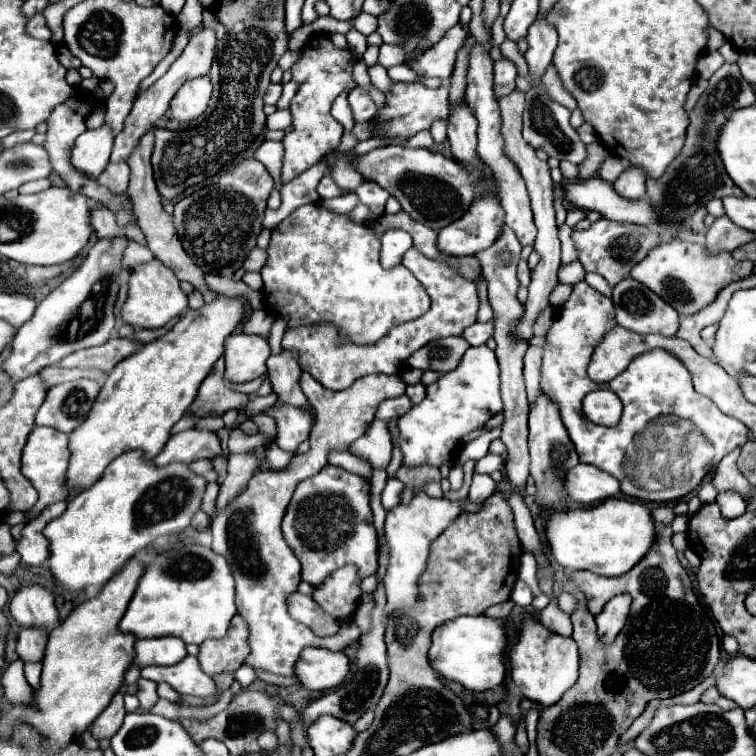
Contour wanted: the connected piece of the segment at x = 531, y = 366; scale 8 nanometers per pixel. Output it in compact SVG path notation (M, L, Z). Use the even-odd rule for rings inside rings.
M530 345L524 357L524 381L528 391L528 403L532 405L540 393L540 347Z

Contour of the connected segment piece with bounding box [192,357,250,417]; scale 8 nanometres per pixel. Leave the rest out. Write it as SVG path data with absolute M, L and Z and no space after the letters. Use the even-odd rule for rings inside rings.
M220 357L208 377L202 381L196 401L192 403L192 413L198 417L222 415L228 409L242 409L250 401L248 395L228 389L224 383L224 357Z

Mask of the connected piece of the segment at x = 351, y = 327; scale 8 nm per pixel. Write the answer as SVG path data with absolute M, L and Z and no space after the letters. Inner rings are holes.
M302 205L272 229L268 261L262 267L262 293L266 295L266 305L270 305L272 313L288 315L288 327L334 323L356 343L376 343L392 327L418 319L430 309L430 297L426 297L426 291L416 277L404 267L394 267L390 271L382 269L378 257L380 237L374 237L374 231L368 225L352 223L346 215L336 215L320 205Z

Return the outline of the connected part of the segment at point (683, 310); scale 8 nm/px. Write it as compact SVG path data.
M676 239L672 243L662 243L654 247L648 253L648 257L630 271L630 277L658 293L666 303L670 303L680 313L680 317L686 317L710 305L722 287L726 287L732 281L748 277L752 269L754 269L752 261L736 261L730 255L730 251L720 251L712 255L700 243Z

